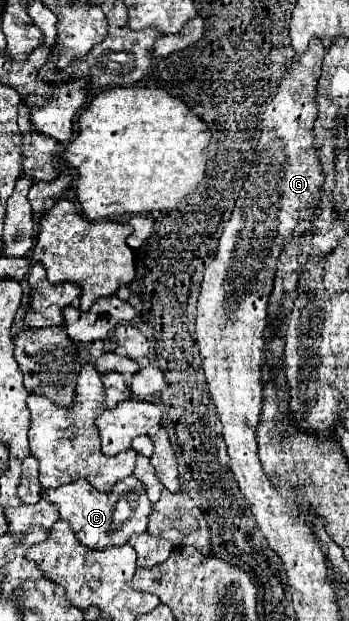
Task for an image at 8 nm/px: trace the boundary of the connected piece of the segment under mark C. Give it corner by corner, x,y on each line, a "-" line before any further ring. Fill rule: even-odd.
133,476
117,482
109,492
97,492
87,480
81,478
53,490
43,490
41,498
51,500
51,504
57,506
61,520
71,524
71,530
75,532
79,544
91,550
125,544
131,534
141,534
147,530
151,514
151,502
147,500
145,488

